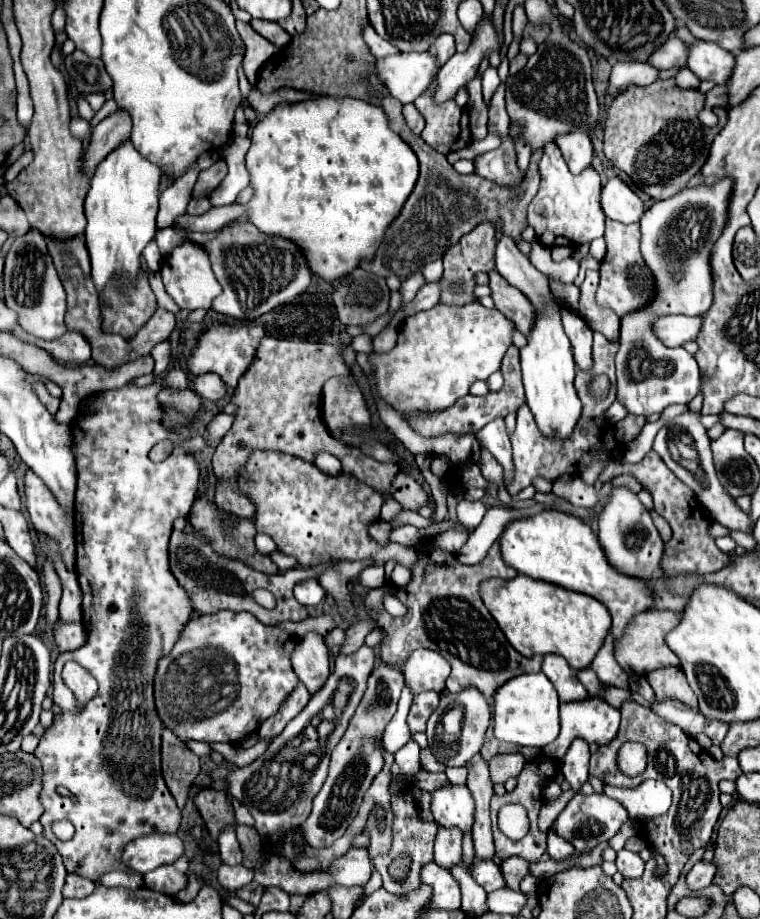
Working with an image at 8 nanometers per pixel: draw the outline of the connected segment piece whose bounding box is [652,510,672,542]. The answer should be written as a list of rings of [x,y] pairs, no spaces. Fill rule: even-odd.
[[[652,510],[652,518],[654,518],[654,524],[656,524],[656,528],[658,528],[658,532],[660,532],[660,536],[662,536],[662,540],[666,542],[670,536],[672,536],[672,530],[670,530],[670,524],[660,516],[660,514],[656,514],[654,510]]]

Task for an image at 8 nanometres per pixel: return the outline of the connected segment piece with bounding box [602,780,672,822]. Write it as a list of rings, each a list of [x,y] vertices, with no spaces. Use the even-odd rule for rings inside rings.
[[[644,780],[638,788],[632,790],[604,786],[602,794],[622,802],[630,814],[630,820],[638,820],[638,822],[642,822],[644,818],[666,814],[672,802],[672,792],[660,780]]]

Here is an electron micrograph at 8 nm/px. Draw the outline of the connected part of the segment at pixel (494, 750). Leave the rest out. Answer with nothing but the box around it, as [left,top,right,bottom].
[482,726,516,762]

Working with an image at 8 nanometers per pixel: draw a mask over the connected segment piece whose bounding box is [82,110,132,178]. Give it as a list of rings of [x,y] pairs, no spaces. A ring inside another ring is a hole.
[[[116,110],[114,114],[104,118],[92,130],[90,144],[82,156],[84,176],[92,178],[96,166],[104,160],[104,156],[108,156],[116,146],[120,146],[120,142],[130,138],[130,130],[132,130],[132,120],[124,110]]]

